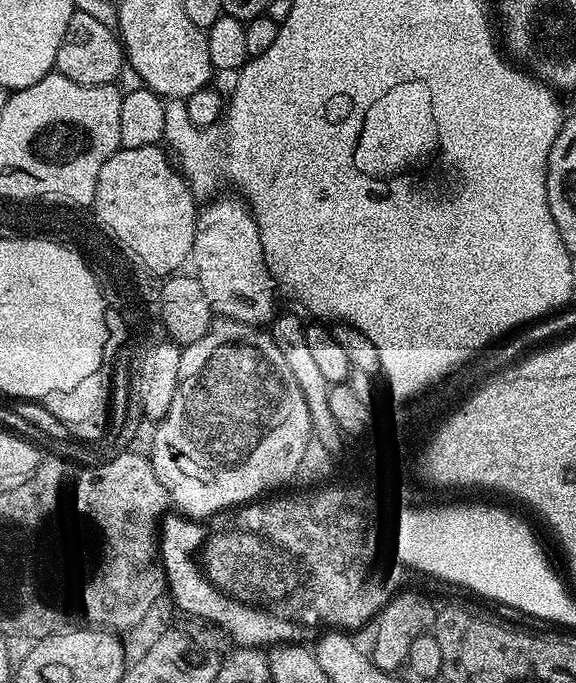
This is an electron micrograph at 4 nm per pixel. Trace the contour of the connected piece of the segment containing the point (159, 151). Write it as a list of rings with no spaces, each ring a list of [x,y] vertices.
[[[151,144],[121,148],[115,152],[100,174],[97,208],[101,219],[128,247],[142,248],[142,252],[156,252],[156,262],[158,248],[194,246],[198,200],[163,147]]]

